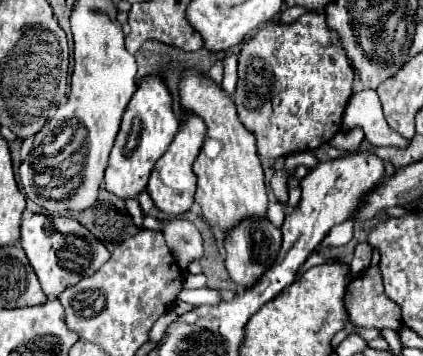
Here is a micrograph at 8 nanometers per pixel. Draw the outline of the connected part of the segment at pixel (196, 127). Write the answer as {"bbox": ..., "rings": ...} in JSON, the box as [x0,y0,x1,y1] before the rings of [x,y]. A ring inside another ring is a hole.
{"bbox":[147,112,207,216],"rings":[[[187,112],[187,114],[179,116],[177,136],[173,138],[167,152],[157,160],[157,164],[151,172],[149,184],[147,184],[147,192],[151,194],[155,206],[159,210],[163,210],[165,214],[177,216],[177,214],[183,214],[191,208],[193,196],[195,196],[195,190],[197,190],[197,176],[193,172],[193,162],[199,156],[205,138],[207,138],[207,124],[197,114]]]}

